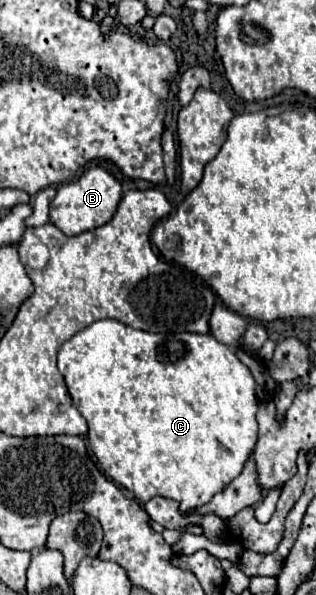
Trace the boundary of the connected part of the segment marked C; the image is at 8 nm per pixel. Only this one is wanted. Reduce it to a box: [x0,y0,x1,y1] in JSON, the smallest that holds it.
[57,319,257,511]

